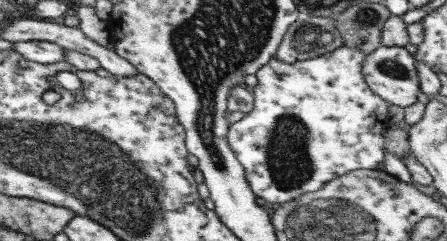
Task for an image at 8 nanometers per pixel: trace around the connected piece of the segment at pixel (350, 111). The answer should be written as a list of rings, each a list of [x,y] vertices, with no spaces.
[[[342,46],[336,50],[327,52],[326,54],[317,56],[316,58],[300,60],[290,64],[282,62],[274,57],[266,66],[262,67],[256,74],[258,83],[252,87],[255,96],[255,107],[252,112],[248,113],[244,120],[232,124],[229,130],[229,145],[238,157],[238,160],[245,166],[246,178],[249,179],[251,189],[258,197],[265,199],[272,204],[282,204],[293,201],[295,198],[301,197],[306,193],[313,193],[324,188],[326,184],[335,178],[352,173],[358,169],[376,169],[378,164],[384,162],[386,158],[386,140],[384,140],[384,132],[388,128],[394,126],[390,120],[390,112],[388,112],[389,102],[385,98],[378,96],[369,83],[366,82],[364,73],[365,58],[368,54],[359,47]]]

